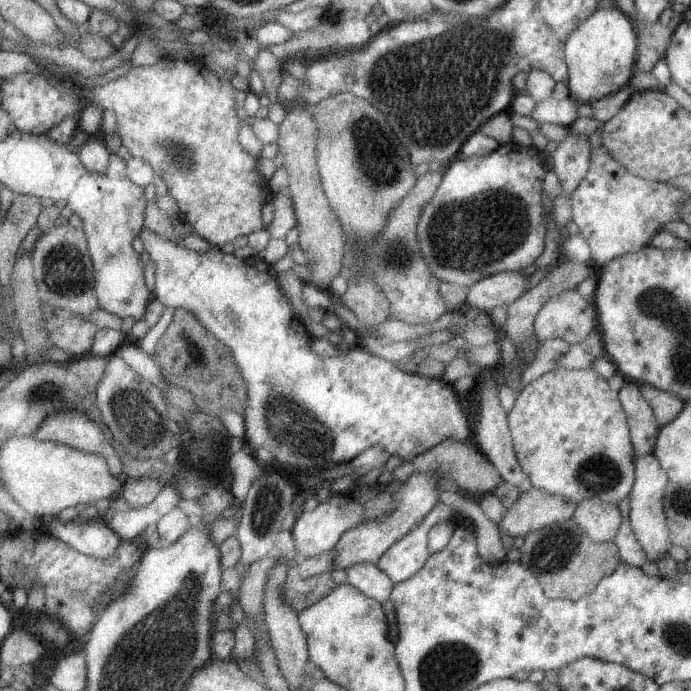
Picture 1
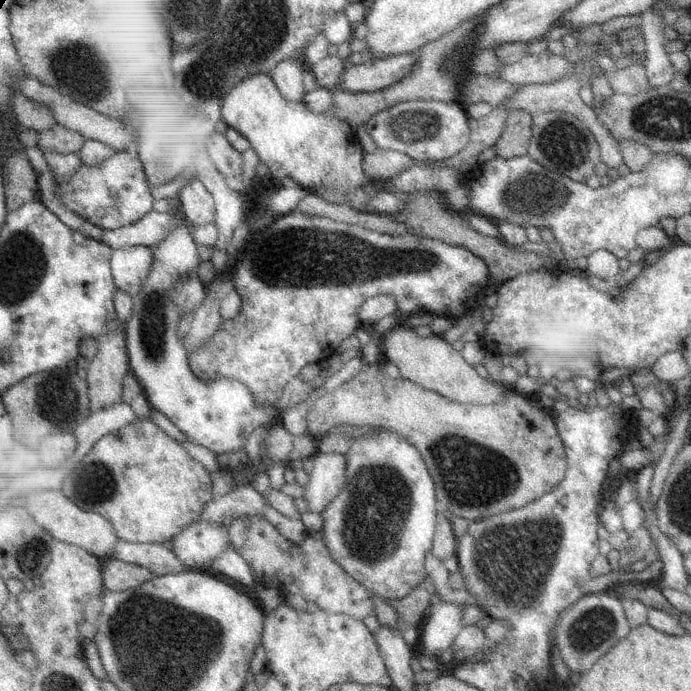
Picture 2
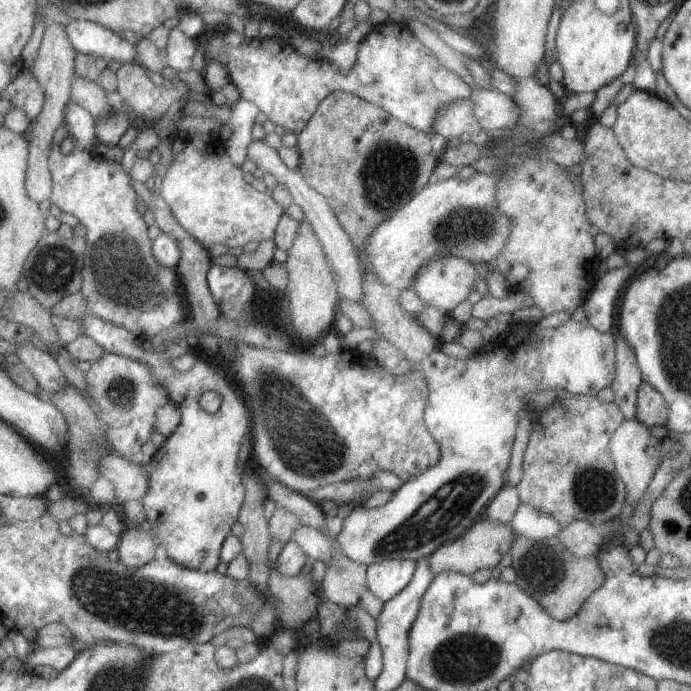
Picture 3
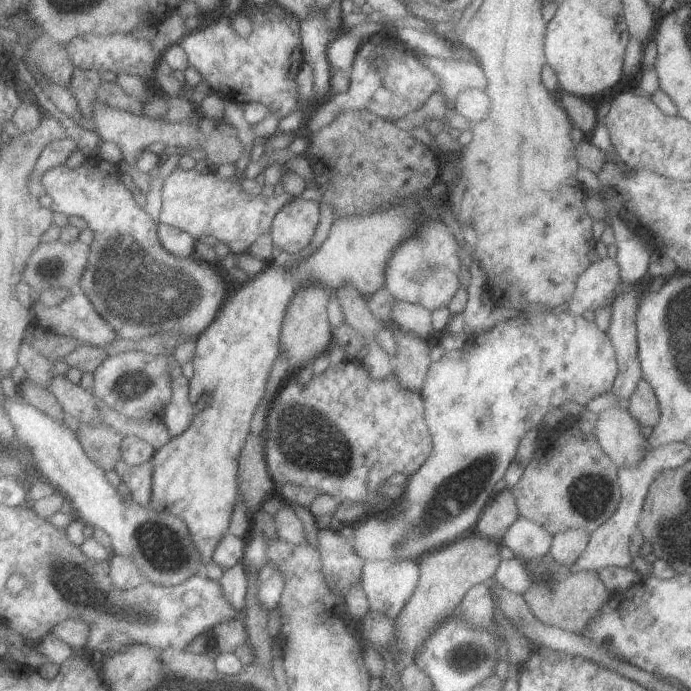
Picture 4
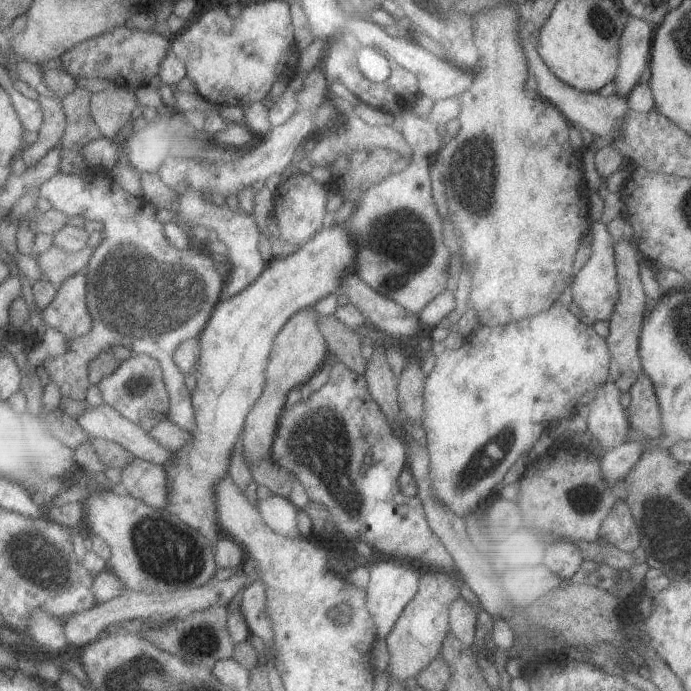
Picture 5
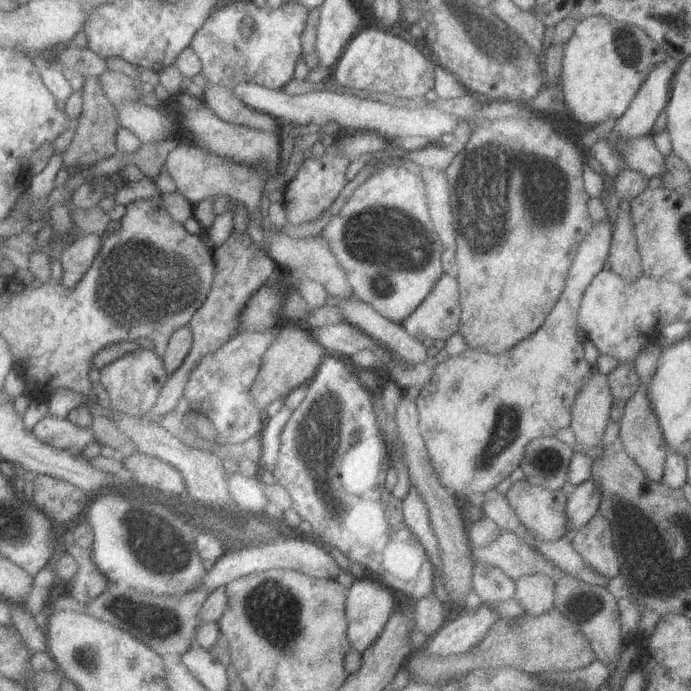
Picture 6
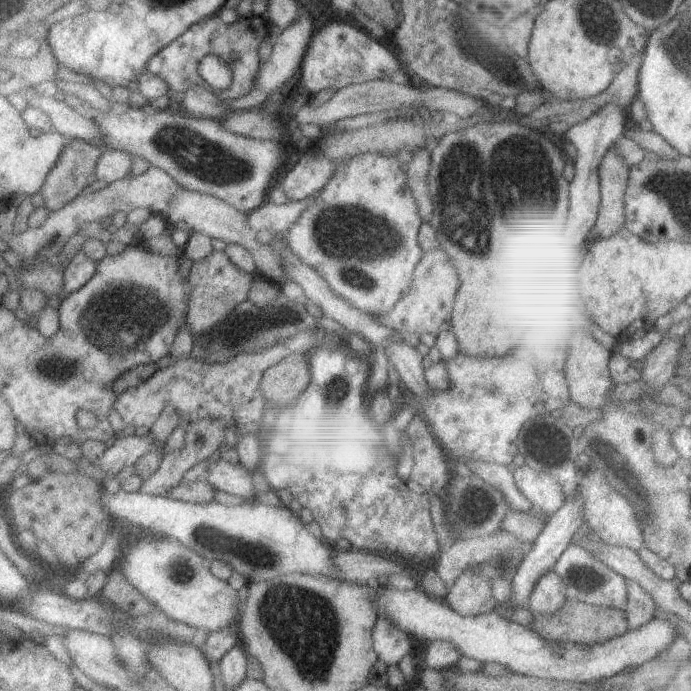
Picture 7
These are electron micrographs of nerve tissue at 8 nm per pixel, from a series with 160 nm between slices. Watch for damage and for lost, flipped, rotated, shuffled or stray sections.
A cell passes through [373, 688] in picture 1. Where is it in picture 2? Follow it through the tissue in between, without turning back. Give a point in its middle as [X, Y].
[115, 193]

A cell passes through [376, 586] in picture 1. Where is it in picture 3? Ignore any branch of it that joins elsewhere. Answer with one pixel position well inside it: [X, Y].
[317, 547]

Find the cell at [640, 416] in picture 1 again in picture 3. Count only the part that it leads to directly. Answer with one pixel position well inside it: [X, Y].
[627, 379]

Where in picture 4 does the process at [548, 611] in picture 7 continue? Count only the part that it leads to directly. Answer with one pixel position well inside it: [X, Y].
[566, 547]

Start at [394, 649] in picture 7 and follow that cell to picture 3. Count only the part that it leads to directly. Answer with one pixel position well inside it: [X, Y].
[385, 579]

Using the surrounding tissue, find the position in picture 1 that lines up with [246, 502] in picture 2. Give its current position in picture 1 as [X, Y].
[531, 345]

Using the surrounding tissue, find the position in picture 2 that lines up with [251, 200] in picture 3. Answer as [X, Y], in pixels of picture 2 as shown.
[519, 344]

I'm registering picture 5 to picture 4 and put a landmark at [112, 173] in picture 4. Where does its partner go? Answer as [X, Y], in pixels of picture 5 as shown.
[112, 173]

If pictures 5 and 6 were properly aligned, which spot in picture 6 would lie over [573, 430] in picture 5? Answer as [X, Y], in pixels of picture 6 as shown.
[564, 451]

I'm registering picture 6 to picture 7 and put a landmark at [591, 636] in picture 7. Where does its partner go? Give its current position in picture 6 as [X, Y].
[563, 657]

